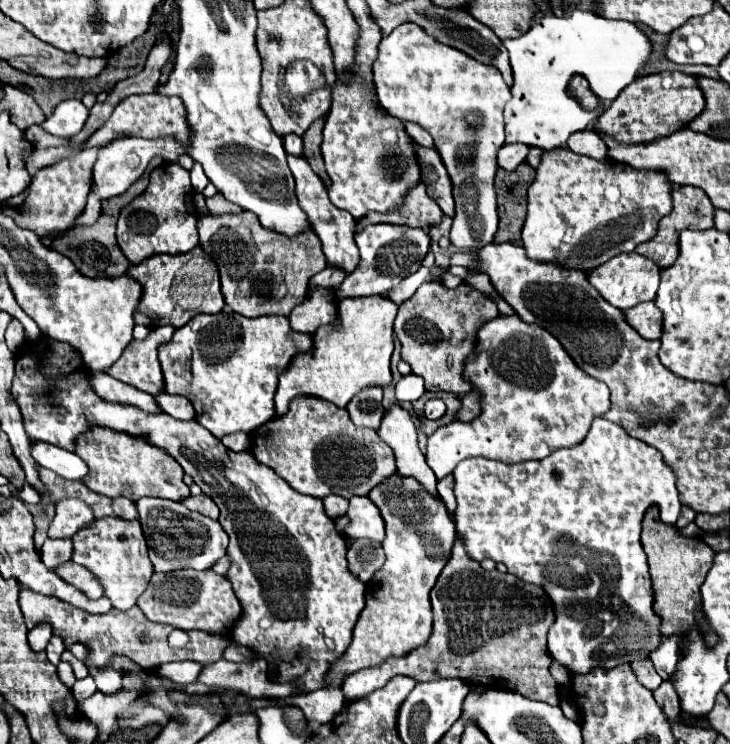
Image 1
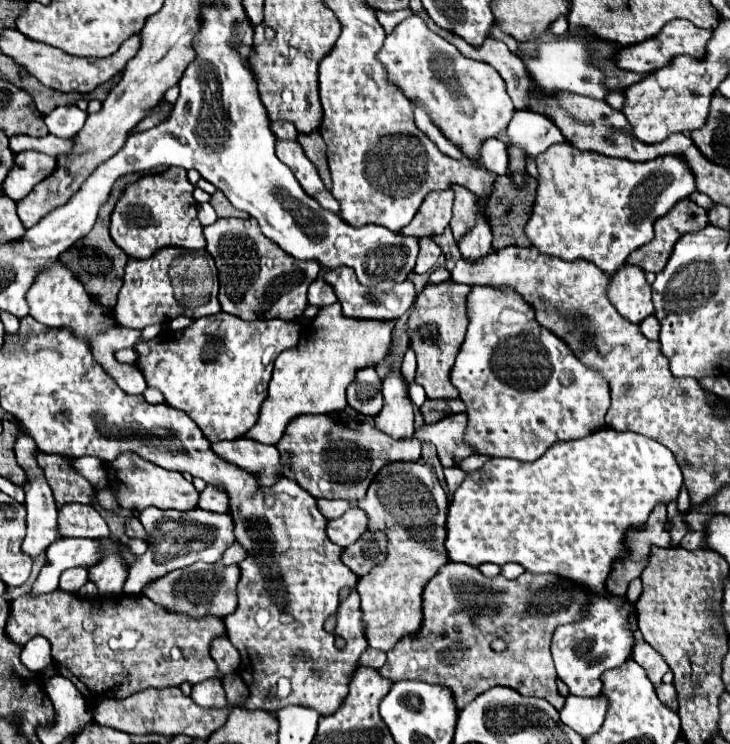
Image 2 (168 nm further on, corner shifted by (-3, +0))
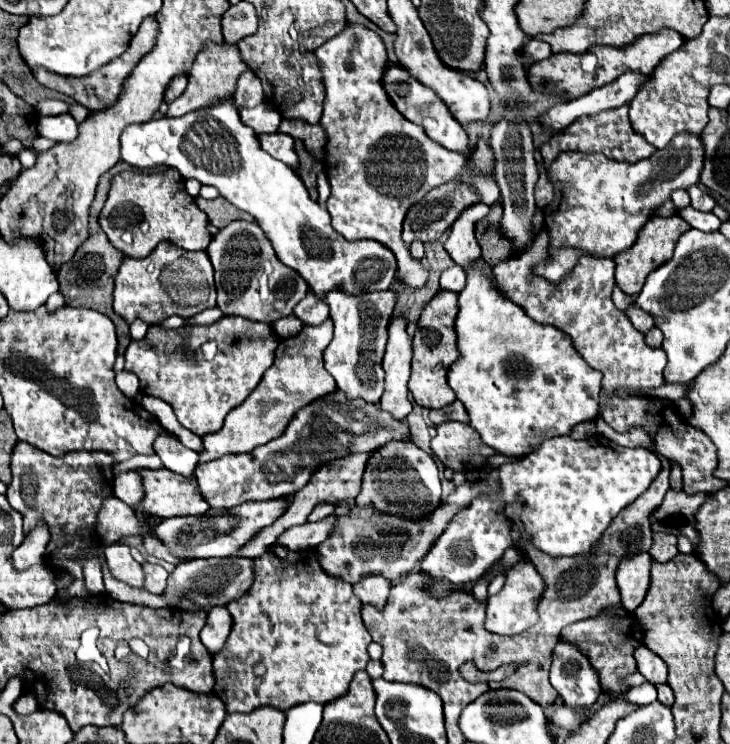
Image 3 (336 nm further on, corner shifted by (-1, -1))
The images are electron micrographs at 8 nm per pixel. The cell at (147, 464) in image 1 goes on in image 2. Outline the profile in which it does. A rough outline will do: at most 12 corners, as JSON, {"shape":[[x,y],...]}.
{"shape":[[121,455],[107,465],[121,507],[189,511],[199,491],[181,473]]}

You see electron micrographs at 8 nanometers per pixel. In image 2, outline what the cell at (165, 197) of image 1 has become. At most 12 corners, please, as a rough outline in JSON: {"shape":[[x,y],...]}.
{"shape":[[187,171],[125,187],[111,237],[133,259],[203,249]]}

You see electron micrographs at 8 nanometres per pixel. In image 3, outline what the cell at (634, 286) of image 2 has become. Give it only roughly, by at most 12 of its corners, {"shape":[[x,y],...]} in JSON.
{"shape":[[635,302],[625,308],[625,316],[639,332],[649,332],[655,320]]}

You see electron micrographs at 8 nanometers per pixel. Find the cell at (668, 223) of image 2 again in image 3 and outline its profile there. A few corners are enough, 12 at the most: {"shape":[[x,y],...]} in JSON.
{"shape":[[679,214],[653,216],[615,256],[617,286],[635,296],[691,230]]}

